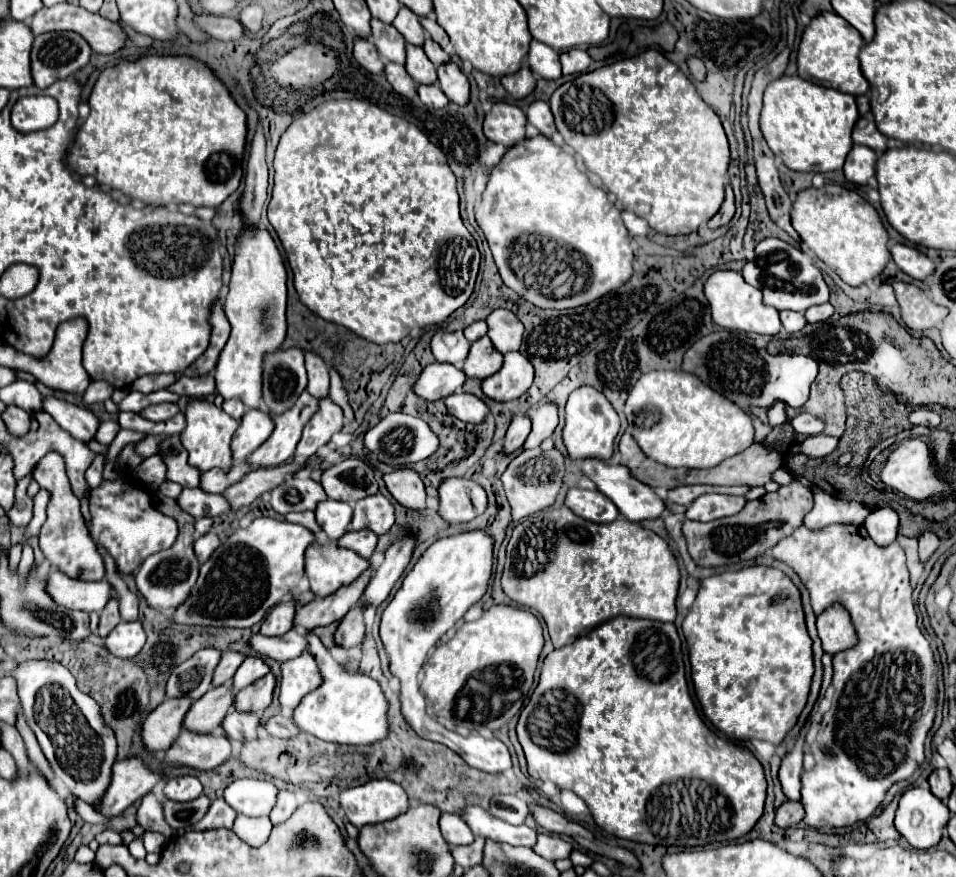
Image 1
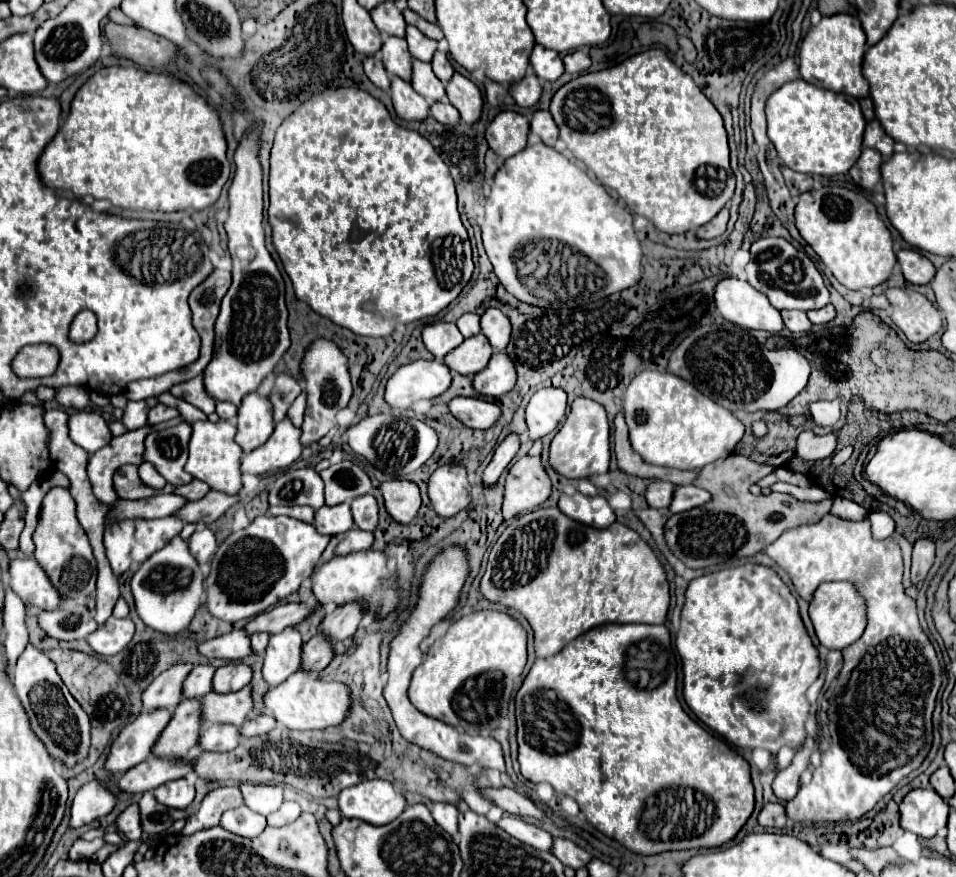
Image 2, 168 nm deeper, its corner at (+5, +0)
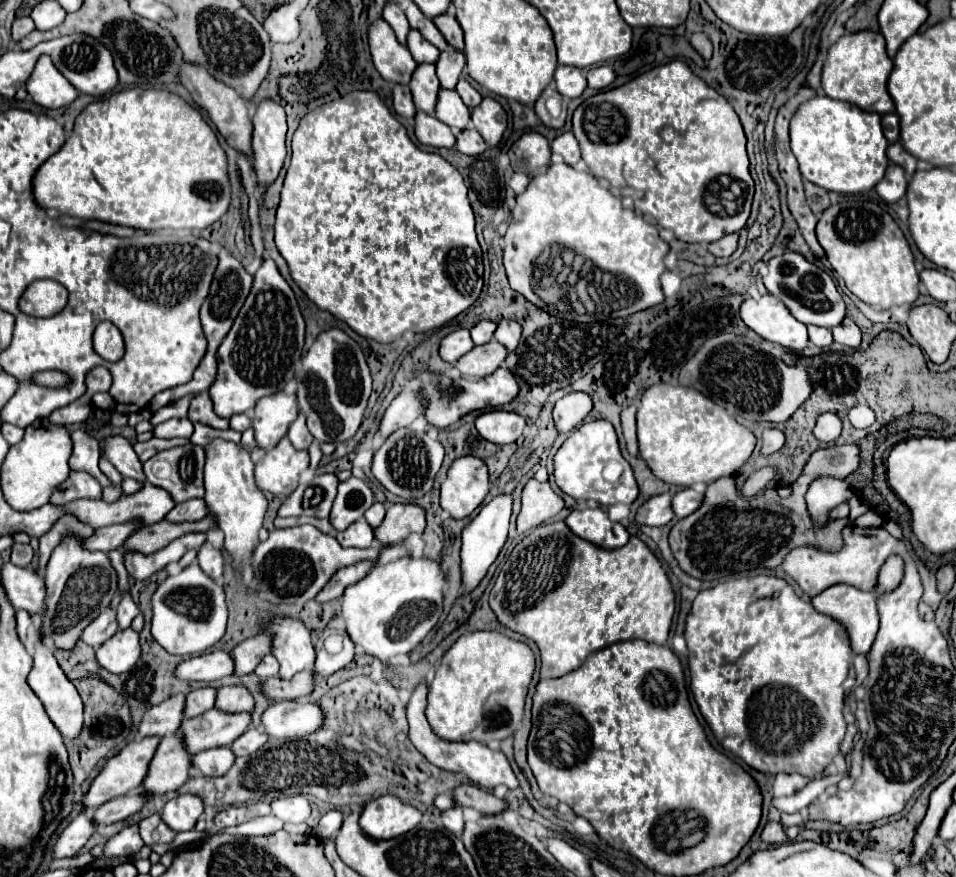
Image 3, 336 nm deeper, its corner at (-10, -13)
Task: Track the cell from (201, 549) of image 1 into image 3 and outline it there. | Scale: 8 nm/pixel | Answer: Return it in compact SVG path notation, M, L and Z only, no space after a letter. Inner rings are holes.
M205 542L197 552L197 564L209 578L217 580L223 574L223 552Z

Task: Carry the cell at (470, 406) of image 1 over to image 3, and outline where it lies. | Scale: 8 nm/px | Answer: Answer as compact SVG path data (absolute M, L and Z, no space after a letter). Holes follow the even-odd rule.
M491 410L481 414L475 420L477 432L491 440L493 444L511 444L515 442L525 428L525 420L523 416L515 414L515 412L505 412L505 410Z

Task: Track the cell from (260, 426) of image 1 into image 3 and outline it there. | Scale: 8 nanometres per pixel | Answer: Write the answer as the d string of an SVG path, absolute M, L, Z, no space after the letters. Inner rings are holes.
M275 392L259 400L253 412L253 428L257 446L263 450L273 448L285 434L289 424L297 418L299 408L295 396Z

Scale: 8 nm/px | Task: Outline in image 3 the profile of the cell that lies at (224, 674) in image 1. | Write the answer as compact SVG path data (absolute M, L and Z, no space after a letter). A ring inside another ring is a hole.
M199 688L185 698L185 718L195 718L215 706L215 688Z

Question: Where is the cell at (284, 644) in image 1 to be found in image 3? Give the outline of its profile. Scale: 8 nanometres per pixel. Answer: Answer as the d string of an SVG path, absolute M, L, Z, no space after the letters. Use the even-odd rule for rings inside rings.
M223 650L193 656L189 660L183 660L175 668L175 676L179 680L197 680L197 682L211 682L231 674L233 674L233 660Z

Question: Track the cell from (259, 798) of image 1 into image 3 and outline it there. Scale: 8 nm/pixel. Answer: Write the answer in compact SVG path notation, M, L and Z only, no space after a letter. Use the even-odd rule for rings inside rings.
M303 794L275 800L271 808L277 818L281 818L283 822L291 822L291 824L301 824L311 816L311 800Z

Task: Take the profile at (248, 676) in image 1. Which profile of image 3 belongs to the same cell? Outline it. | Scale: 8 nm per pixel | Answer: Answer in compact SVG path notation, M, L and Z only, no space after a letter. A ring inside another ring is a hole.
M223 686L217 690L215 696L215 708L231 714L239 712L251 712L253 710L253 698L247 688L243 686Z

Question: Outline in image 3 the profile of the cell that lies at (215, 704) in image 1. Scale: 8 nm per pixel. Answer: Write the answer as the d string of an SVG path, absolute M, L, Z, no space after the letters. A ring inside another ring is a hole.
M179 734L161 738L147 772L147 780L141 784L143 792L147 796L159 796L183 786L191 768L191 756L187 754L189 752L183 748Z

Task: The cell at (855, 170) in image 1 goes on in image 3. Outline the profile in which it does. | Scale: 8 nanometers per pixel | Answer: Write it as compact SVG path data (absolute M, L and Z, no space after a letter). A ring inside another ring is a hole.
M889 164L885 178L875 186L875 190L885 202L897 202L899 198L903 198L907 192L907 178L903 168L899 168L897 164Z

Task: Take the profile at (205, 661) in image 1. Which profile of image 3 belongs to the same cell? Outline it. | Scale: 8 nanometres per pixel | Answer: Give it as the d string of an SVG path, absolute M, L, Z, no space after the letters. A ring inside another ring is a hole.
M175 694L167 702L149 708L139 724L139 732L137 732L139 738L145 736L163 738L175 734L183 722L183 702L185 702L185 694Z

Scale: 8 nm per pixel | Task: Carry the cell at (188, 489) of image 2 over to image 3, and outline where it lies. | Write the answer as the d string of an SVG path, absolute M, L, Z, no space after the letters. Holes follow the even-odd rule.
M199 498L199 500L187 500L183 504L175 504L171 512L167 512L165 520L181 524L181 522L197 522L197 520L203 520L205 516L207 516L207 506Z

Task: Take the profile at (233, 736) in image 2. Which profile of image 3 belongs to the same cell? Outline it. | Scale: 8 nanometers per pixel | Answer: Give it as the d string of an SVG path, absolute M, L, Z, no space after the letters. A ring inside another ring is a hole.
M211 748L203 750L193 756L191 766L197 768L203 776L223 776L235 762L235 756L231 754L229 748Z

